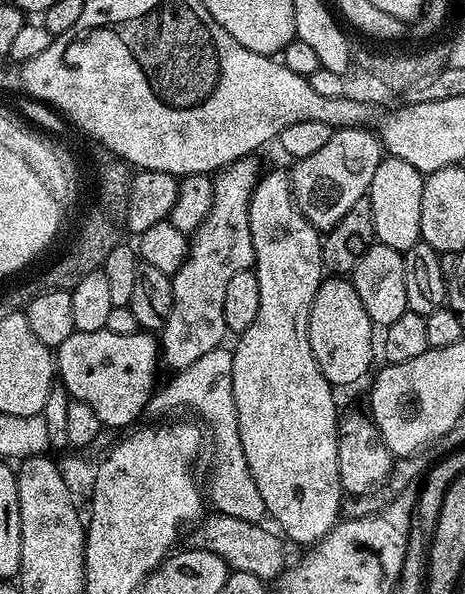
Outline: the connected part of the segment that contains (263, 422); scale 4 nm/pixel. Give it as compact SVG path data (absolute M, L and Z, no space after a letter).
M286 170L284 172L271 171L268 175L266 172L259 182L255 184L255 192L251 194L251 204L249 205L249 229L255 246L255 266L253 270L257 281L261 285L261 309L257 309L257 317L253 320L253 325L249 325L249 329L241 332L238 336L239 344L233 347L231 351L231 388L233 389L231 403L233 404L234 414L239 417L241 449L245 449L245 461L249 461L249 469L253 473L253 481L257 481L261 501L265 501L267 515L279 522L280 528L278 527L278 530L288 540L291 538L295 543L314 545L319 540L324 539L335 528L335 524L340 522L341 506L345 500L345 492L341 485L341 473L337 469L337 445L339 444L339 420L341 415L340 412L335 412L334 393L336 394L336 392L333 390L333 384L321 373L321 369L313 357L313 349L309 345L309 329L307 328L313 297L325 278L321 235L301 213L299 206L295 204L295 195L291 192L291 177Z

